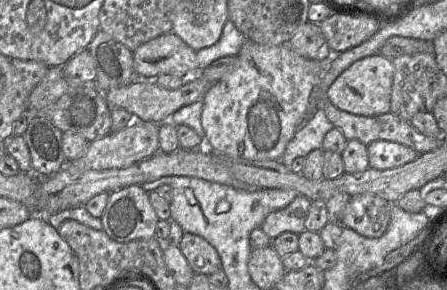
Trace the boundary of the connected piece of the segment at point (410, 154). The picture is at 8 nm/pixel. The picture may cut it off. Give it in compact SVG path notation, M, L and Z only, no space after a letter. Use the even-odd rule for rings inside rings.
M376 140L367 145L368 161L371 168L385 170L414 161L420 153L401 143Z

